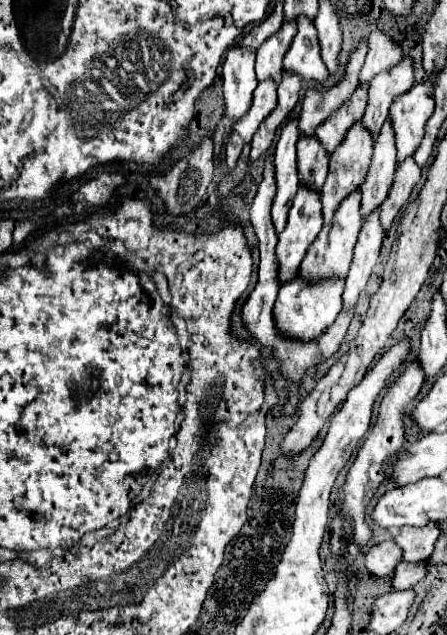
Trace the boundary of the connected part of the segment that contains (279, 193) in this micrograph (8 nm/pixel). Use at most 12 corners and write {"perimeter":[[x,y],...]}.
{"perimeter":[[298,123],[282,127],[274,175],[272,223],[286,227],[290,201],[298,191],[296,141]]}

